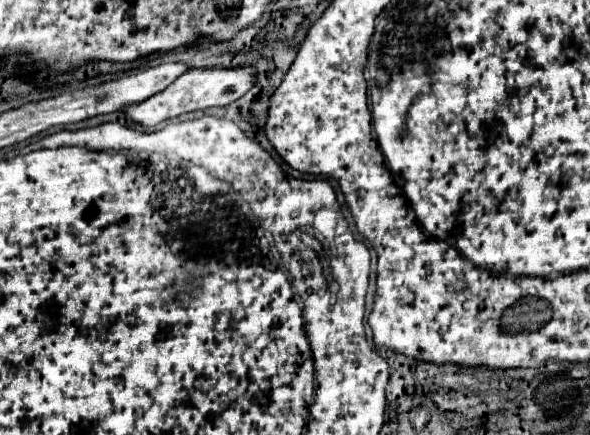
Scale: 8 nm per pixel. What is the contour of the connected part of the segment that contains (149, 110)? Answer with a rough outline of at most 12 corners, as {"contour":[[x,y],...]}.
{"contour":[[189,69],[125,113],[149,129],[243,97],[257,71]]}

